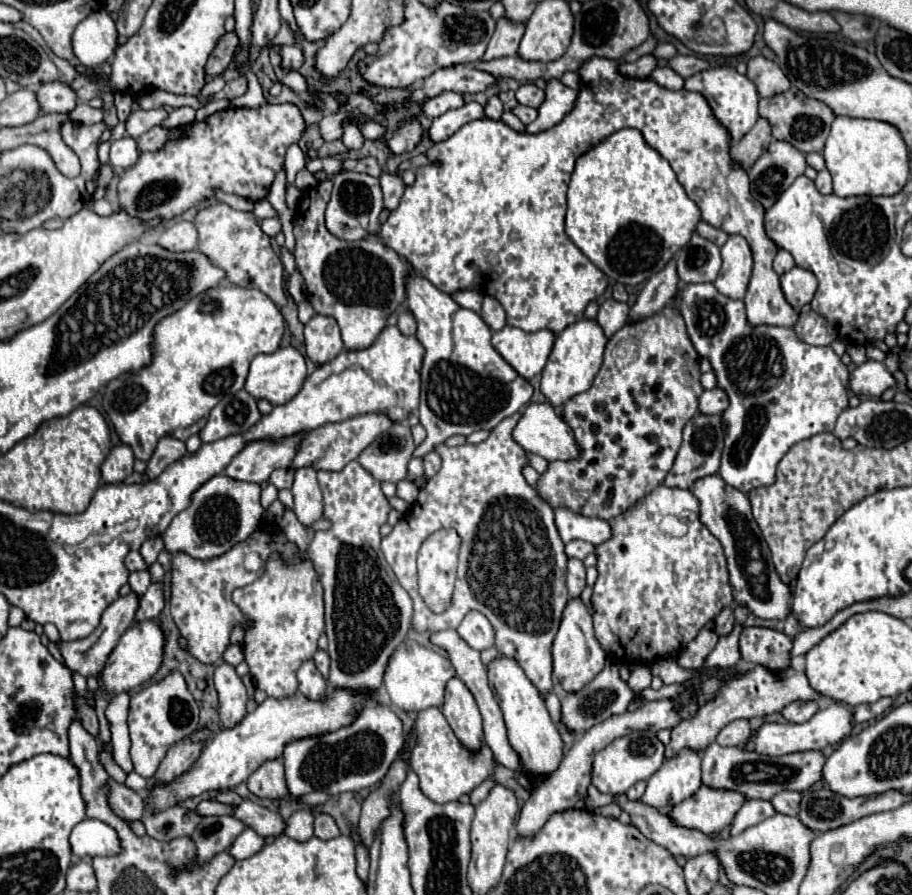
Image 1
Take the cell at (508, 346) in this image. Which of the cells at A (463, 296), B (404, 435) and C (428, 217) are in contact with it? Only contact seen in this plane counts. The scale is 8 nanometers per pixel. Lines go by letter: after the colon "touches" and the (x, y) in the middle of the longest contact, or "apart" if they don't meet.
A: apart
B: apart
C: touches (533, 331)

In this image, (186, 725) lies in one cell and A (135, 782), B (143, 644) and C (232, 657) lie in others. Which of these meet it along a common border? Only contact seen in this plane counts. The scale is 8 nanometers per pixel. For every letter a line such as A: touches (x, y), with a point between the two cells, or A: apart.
A: touches (141, 775)
B: touches (139, 688)
C: apart

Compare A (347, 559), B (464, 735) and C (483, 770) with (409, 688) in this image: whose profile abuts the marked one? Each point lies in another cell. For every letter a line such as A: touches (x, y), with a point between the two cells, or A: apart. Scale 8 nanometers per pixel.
A: touches (388, 662)
B: touches (444, 690)
C: touches (430, 707)

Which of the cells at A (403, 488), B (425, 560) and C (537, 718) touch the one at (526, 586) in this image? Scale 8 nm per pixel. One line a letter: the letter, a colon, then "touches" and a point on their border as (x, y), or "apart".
A: touches (416, 497)
B: touches (455, 571)
C: touches (524, 673)

